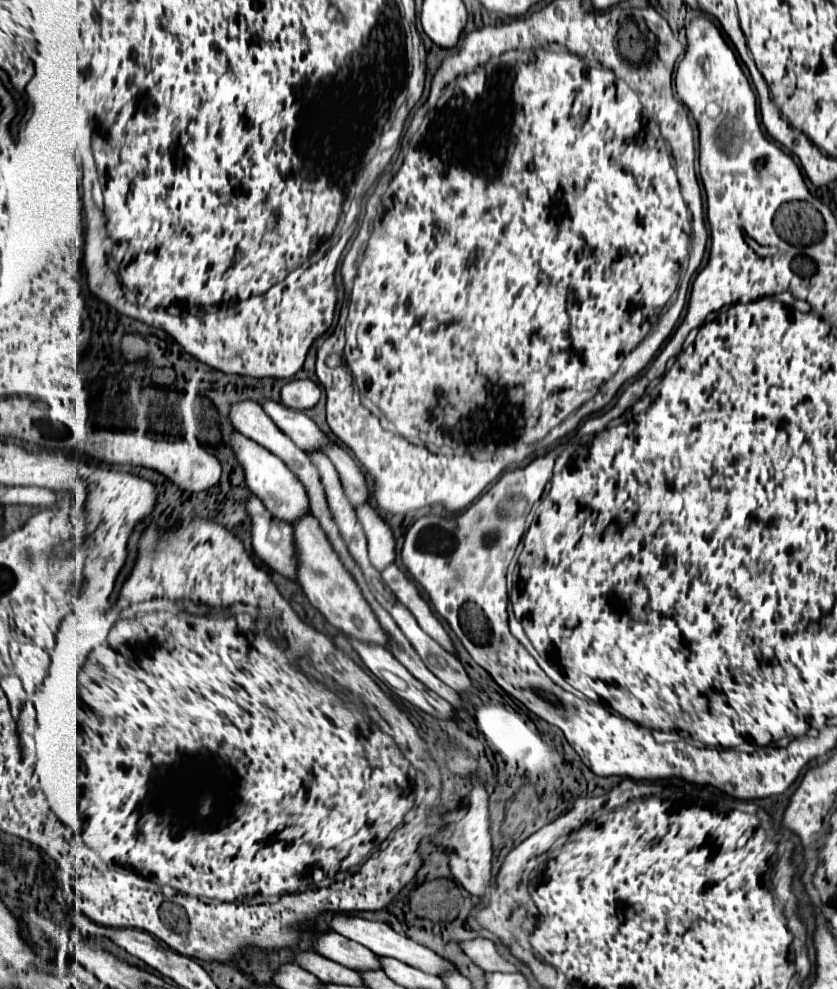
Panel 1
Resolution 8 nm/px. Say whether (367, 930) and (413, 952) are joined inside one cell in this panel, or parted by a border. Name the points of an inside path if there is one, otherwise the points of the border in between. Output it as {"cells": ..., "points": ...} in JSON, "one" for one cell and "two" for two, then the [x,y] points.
{"cells":"one","points":[[390,939]]}

